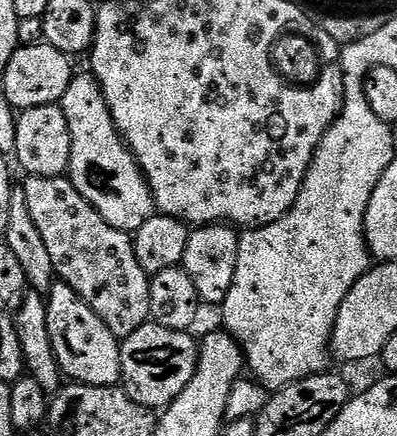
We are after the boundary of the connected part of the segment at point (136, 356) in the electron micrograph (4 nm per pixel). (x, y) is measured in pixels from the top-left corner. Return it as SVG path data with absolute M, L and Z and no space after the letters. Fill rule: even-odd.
M152 320L143 328L131 332L121 342L121 377L123 386L133 402L154 412L161 412L181 395L183 388L191 384L191 376L197 371L199 342L192 333L163 328Z

